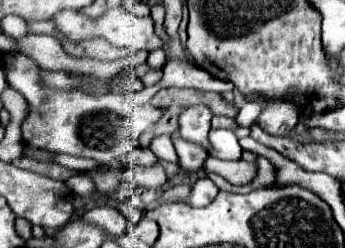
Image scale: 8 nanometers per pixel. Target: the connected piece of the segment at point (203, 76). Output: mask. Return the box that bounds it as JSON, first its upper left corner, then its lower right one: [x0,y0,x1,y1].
[156,57,234,91]

